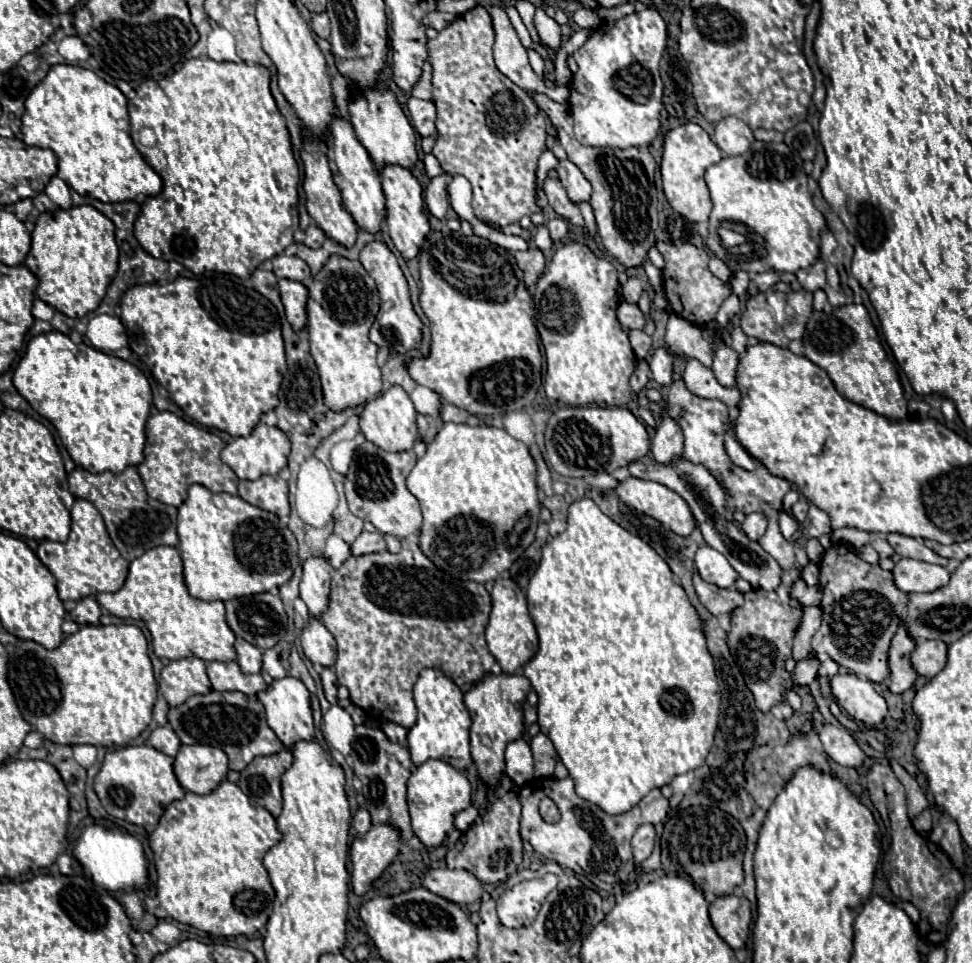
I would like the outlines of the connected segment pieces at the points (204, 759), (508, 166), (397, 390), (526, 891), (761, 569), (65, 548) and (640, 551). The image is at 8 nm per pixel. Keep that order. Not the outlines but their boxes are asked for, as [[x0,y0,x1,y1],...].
[[173,744,229,794],[427,6,547,226],[359,386,417,452],[497,874,557,928],[629,460,783,590],[39,500,129,600],[523,498,721,816]]

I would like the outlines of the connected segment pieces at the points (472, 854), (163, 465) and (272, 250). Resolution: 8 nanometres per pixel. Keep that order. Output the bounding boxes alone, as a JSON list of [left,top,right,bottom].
[[447,792,523,884],[137,412,239,506],[129,58,299,280]]

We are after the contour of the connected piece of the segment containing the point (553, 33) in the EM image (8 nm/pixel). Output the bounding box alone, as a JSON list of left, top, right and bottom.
[533,8,561,50]

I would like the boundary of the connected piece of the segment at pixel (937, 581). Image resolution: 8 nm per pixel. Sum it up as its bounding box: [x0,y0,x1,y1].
[893,558,949,592]

